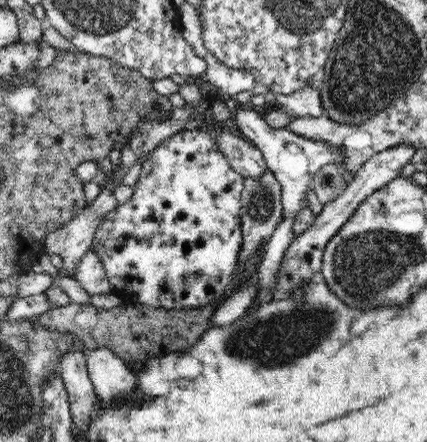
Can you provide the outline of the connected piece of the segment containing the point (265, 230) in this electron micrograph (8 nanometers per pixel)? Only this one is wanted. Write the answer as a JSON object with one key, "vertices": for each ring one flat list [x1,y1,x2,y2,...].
{"vertices":[[265,169,261,179,253,179,252,177,245,177,244,188,241,195,242,208,240,211,241,229,242,229,242,246,238,253,238,269,241,265,245,265,251,257,257,255,259,245,263,245,265,241,272,236,277,224,282,219,282,205,281,205,281,186,275,179,273,173]]}

